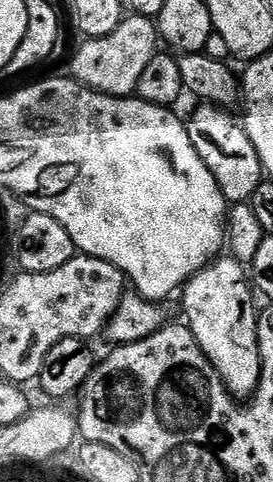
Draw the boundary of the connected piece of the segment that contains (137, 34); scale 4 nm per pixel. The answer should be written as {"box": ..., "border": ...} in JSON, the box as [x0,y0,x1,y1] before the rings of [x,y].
{"box":[69,16,159,97],"border":[[[123,16],[112,35],[92,37],[81,42],[83,45],[75,51],[69,72],[75,81],[88,86],[95,93],[109,97],[133,97],[138,92],[140,75],[154,58],[159,41],[157,24],[151,18]]]}

